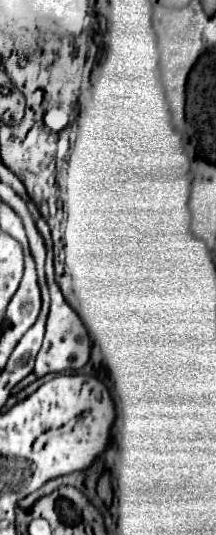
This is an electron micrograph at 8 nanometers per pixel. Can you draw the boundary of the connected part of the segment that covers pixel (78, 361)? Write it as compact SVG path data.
M48 247L48 261L46 261L46 281L48 281L48 289L50 289L50 313L48 313L48 321L46 321L46 335L44 335L42 347L40 347L38 357L36 357L36 365L34 365L34 375L36 377L42 377L46 373L60 373L64 369L80 370L90 359L88 333L86 333L80 317L64 301L64 297L60 293L60 287L54 281L54 267L52 267L50 247Z

